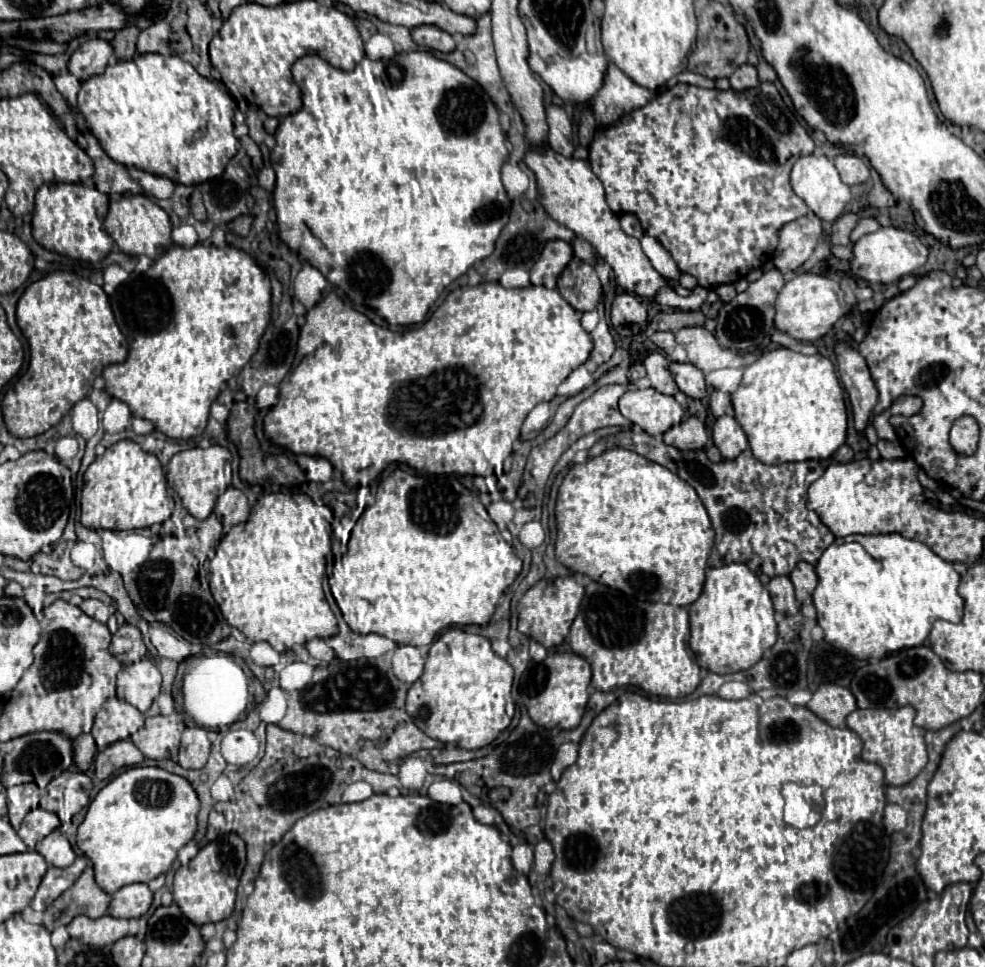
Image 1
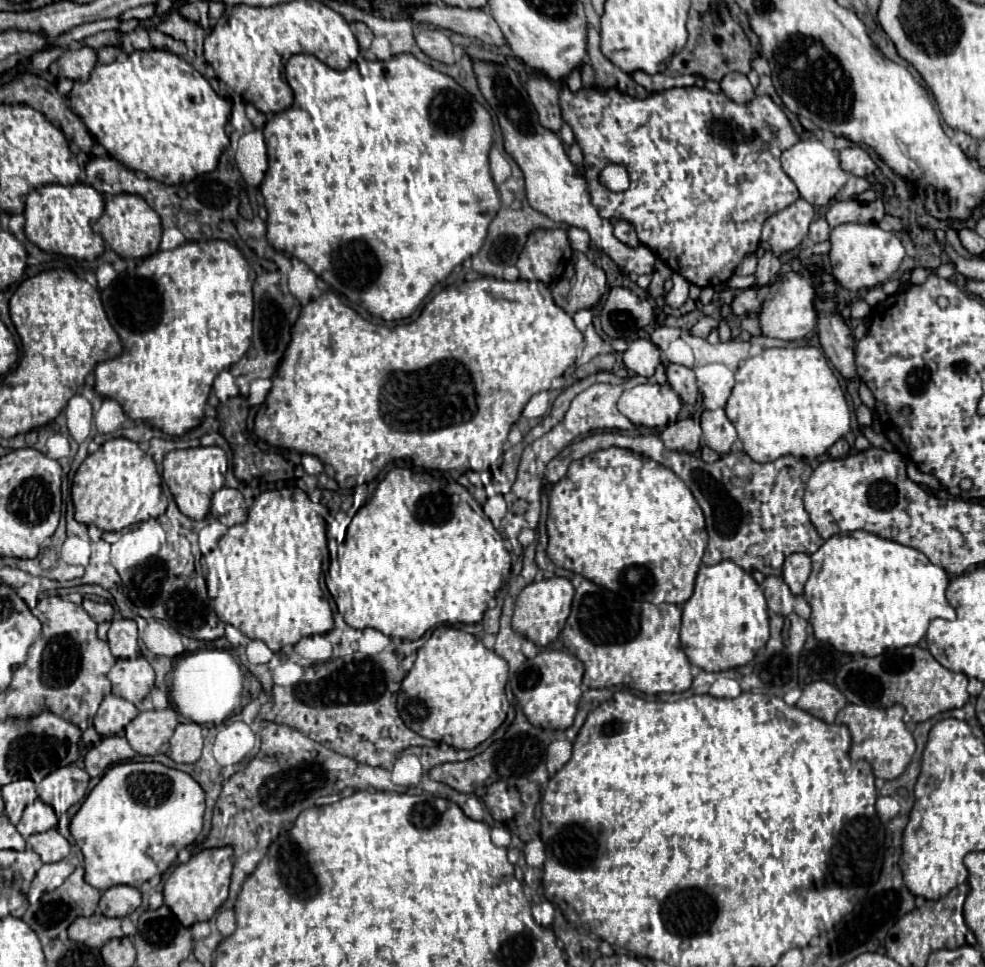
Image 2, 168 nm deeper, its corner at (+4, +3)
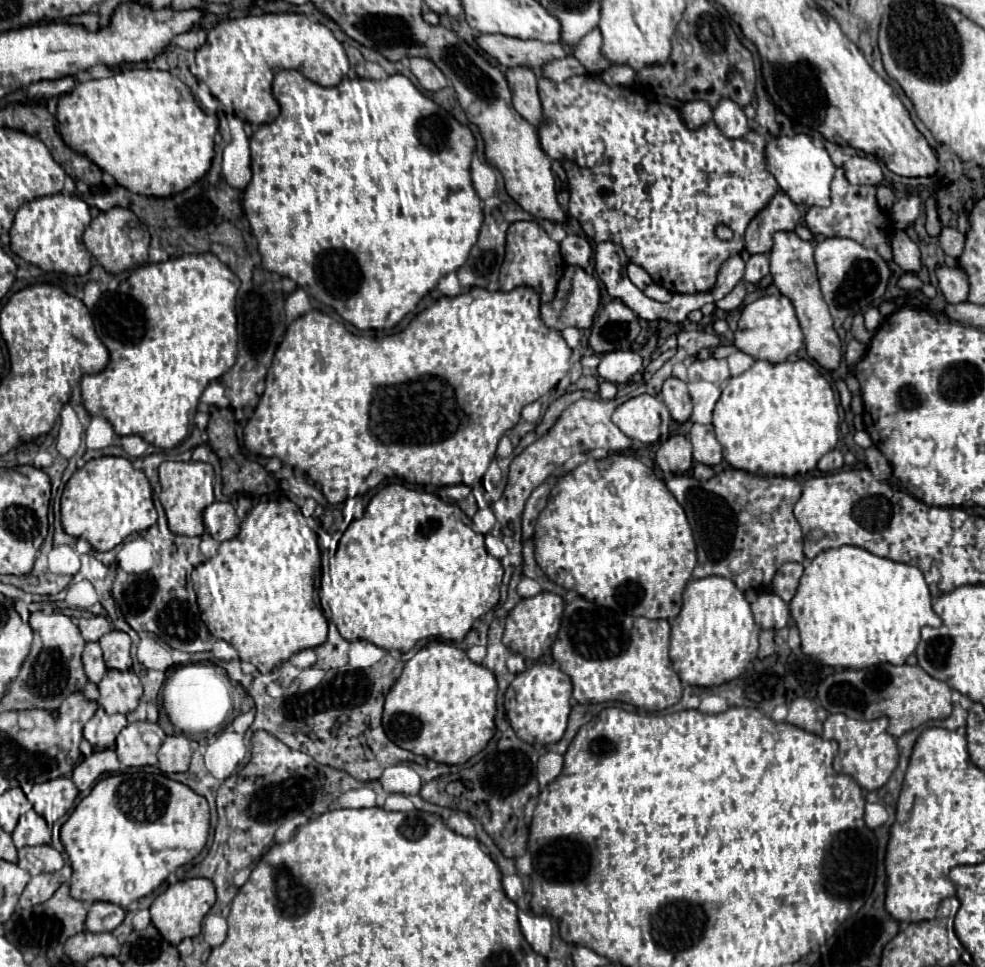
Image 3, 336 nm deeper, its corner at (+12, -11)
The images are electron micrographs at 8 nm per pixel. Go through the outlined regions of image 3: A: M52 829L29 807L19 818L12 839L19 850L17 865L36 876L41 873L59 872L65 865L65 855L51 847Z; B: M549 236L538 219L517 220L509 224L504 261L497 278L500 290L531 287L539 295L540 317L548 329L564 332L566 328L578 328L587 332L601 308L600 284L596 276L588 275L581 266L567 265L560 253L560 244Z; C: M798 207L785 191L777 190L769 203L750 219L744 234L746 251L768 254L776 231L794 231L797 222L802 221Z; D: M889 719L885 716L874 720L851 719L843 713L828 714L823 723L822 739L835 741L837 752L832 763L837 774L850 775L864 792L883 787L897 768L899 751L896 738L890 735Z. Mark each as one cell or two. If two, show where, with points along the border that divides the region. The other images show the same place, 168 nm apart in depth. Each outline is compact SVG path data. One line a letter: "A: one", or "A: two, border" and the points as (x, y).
A: two, border (49, 844), (25, 845), (19, 850)
B: two, border (567, 265), (557, 281), (554, 296), (541, 304)
C: one
D: one

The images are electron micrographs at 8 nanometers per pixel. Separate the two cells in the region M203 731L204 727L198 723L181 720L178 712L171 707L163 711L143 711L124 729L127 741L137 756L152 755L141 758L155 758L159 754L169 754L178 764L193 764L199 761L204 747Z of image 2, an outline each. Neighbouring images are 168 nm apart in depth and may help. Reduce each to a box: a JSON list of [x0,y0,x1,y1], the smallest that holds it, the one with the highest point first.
[[124,709,181,758],[170,720,204,764]]

